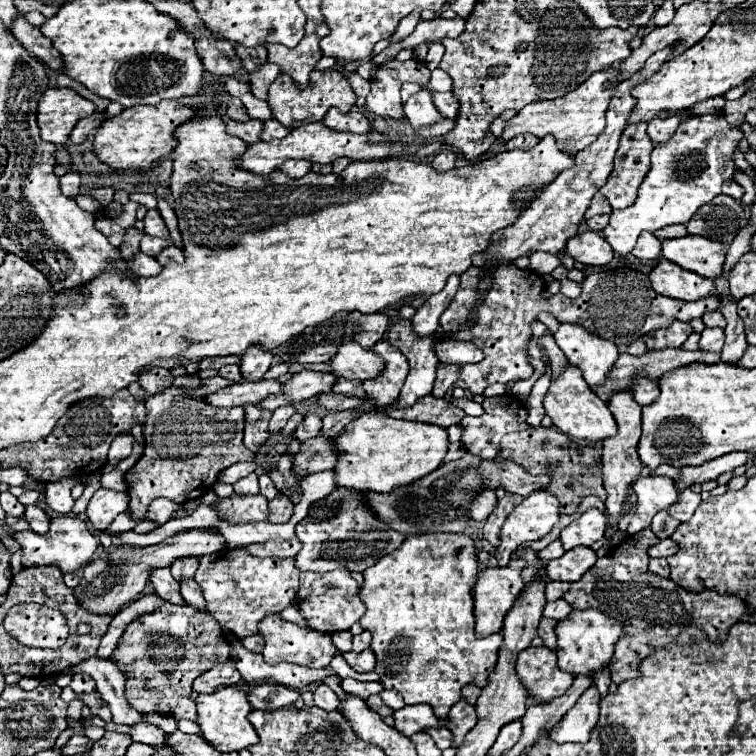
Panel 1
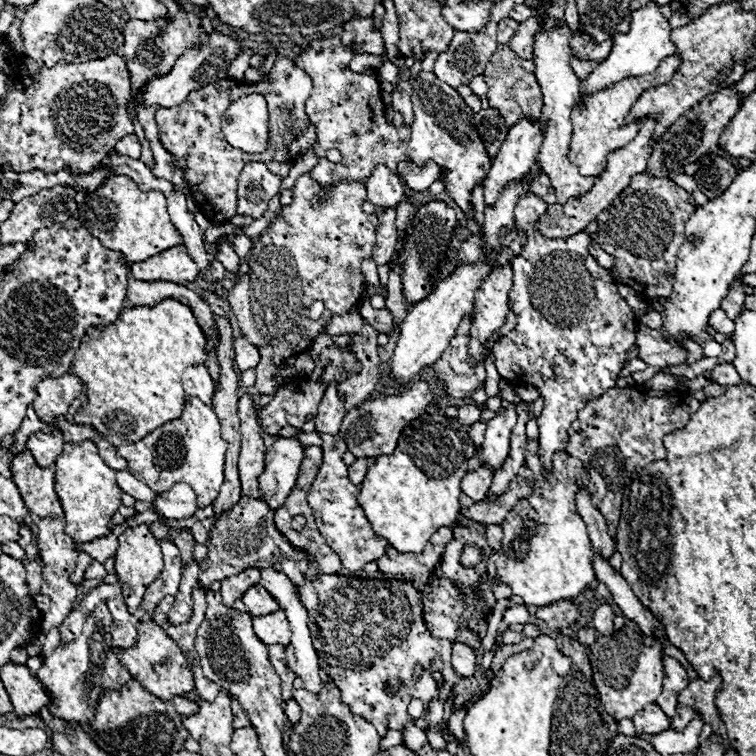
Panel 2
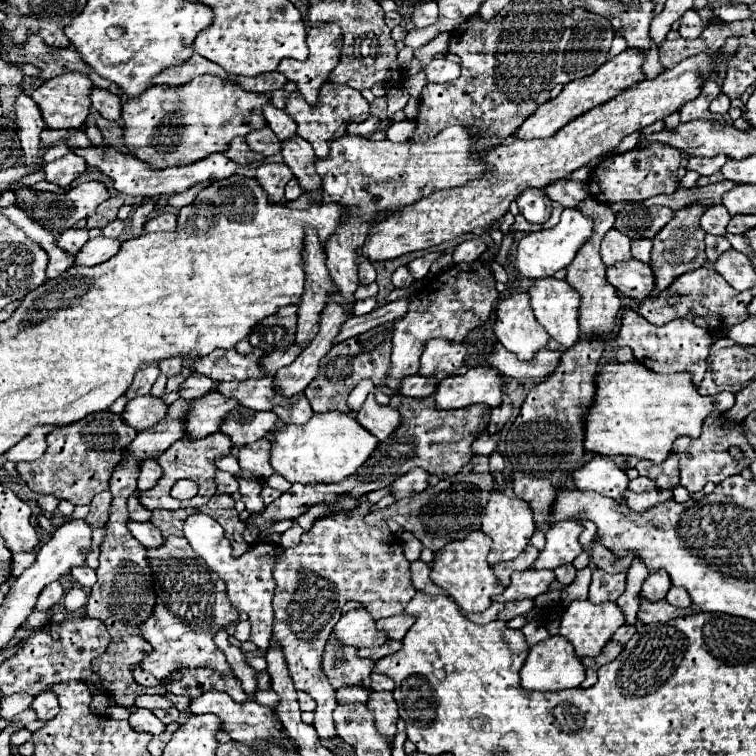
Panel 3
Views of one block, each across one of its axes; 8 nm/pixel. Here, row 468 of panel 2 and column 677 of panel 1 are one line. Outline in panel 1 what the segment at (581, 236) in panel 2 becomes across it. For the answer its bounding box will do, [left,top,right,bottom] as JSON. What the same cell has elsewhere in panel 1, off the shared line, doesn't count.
[648,538,678,558]

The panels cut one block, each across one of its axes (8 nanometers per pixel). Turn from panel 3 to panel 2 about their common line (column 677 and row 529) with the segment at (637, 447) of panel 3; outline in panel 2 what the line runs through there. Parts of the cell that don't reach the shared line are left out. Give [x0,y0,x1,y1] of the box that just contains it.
[358,414,474,554]

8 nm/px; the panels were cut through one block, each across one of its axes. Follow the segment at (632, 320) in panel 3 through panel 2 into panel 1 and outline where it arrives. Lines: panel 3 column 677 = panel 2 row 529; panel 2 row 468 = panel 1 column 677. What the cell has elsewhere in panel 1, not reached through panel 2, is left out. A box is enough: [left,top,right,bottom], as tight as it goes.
[642,322,692,350]

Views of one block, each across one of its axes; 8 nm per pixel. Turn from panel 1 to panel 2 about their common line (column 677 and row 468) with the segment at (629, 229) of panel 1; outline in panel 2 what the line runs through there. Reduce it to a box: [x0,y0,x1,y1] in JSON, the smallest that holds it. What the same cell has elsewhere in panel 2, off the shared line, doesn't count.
[118,398,228,508]

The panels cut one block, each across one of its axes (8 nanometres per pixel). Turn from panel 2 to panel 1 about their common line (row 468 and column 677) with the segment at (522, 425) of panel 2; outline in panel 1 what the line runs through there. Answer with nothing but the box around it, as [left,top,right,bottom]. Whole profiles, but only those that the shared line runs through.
[668,488,702,522]

